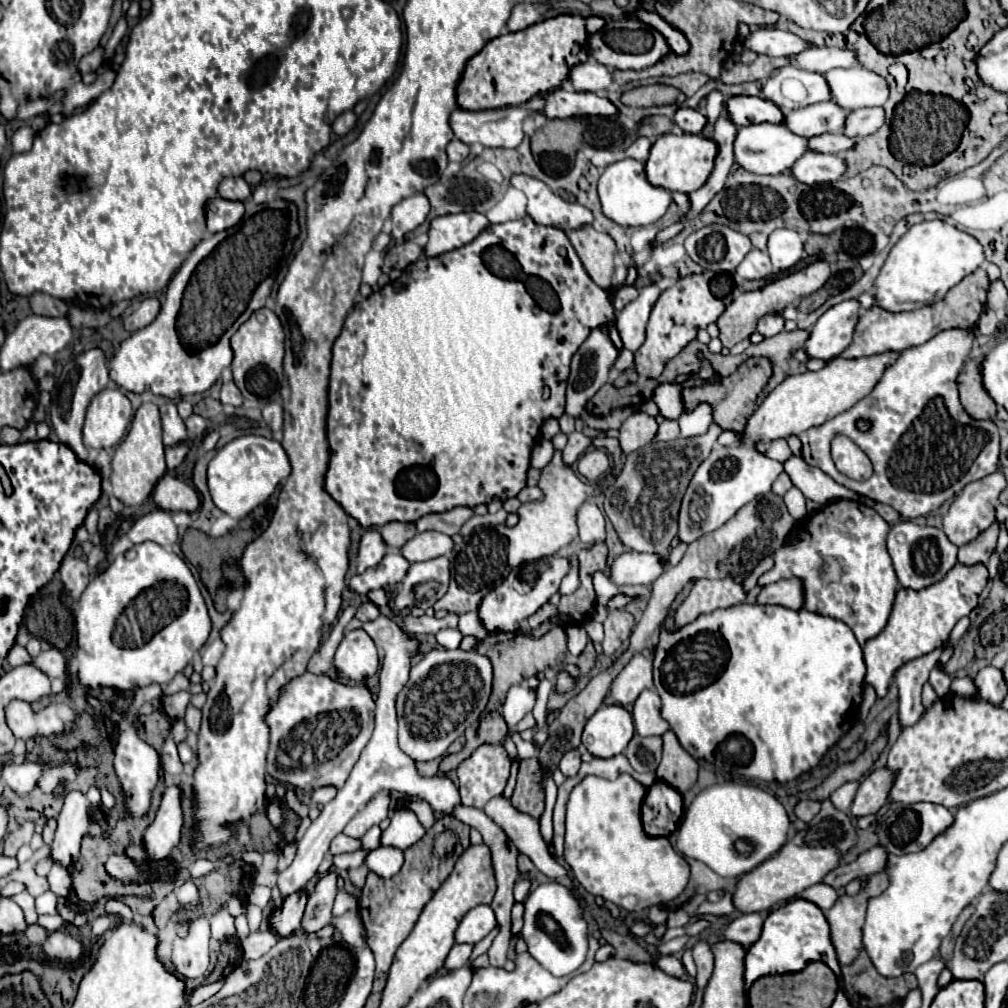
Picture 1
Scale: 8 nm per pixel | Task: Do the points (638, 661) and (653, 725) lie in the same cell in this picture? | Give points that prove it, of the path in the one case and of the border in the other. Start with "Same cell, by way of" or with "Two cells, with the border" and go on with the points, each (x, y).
Two cells, with the border (634, 704), (635, 700), (637, 700), (639, 694), (641, 694), (643, 690), (654, 689)

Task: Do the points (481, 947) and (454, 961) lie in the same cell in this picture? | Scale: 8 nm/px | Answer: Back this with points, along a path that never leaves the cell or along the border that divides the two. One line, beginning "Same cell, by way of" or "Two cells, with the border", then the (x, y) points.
Two cells, with the border (469, 963), (468, 961), (470, 960), (470, 955), (472, 954), (474, 945)

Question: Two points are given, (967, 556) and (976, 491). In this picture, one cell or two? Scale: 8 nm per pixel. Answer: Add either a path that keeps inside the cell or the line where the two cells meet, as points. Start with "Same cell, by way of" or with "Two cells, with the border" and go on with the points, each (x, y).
Two cells, with the border (958, 547), (977, 538), (983, 530), (987, 530), (996, 521)

